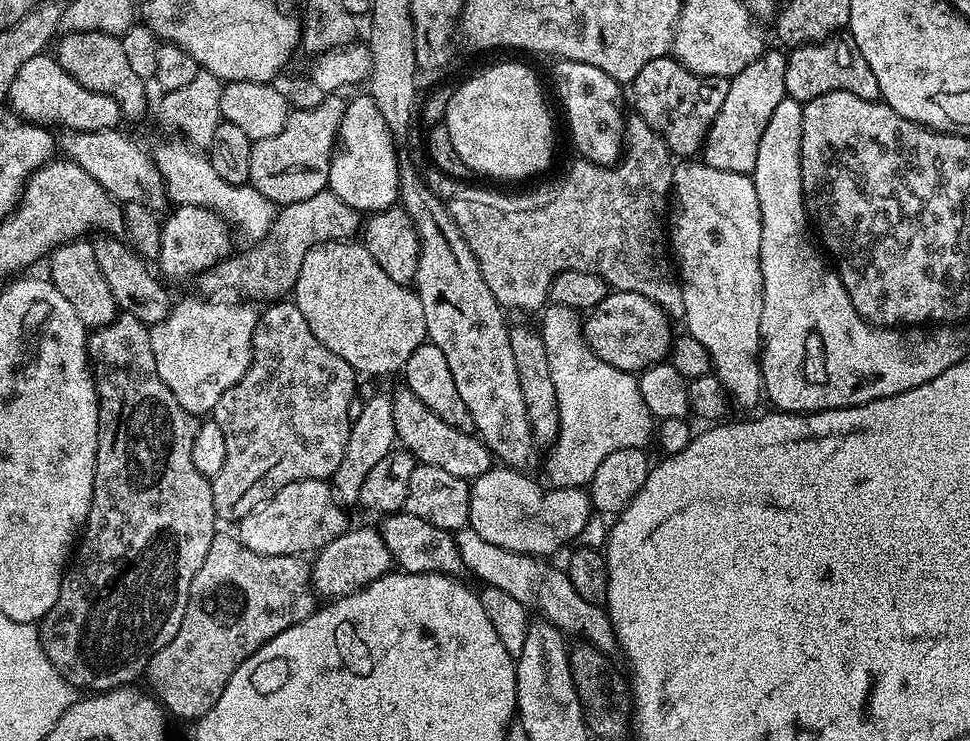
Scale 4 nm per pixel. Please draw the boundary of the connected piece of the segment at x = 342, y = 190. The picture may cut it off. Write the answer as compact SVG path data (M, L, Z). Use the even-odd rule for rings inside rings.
M361 94L349 99L332 146L327 191L361 214L393 207L400 199L400 179L396 162L398 149L392 144L395 144L394 138L386 126L386 118L382 118L378 106L374 106L372 97Z

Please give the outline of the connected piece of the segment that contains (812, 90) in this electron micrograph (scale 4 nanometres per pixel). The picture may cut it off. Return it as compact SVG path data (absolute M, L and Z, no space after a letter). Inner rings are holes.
M837 34L817 44L804 44L801 48L791 49L787 58L784 79L784 95L787 99L805 105L831 92L845 92L858 98L880 100L878 78L874 78L874 70L870 70L866 58L862 58L858 46L847 35Z

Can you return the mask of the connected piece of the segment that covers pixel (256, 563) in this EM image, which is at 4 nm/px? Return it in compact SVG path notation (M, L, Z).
M218 534L212 539L210 550L206 550L206 562L202 562L198 574L194 574L194 582L190 582L190 594L178 634L174 634L174 638L150 658L146 669L147 687L173 717L176 715L189 722L199 720L212 709L218 698L222 698L226 682L230 682L234 670L238 670L250 654L270 642L270 638L282 634L282 630L290 630L290 626L310 618L310 614L316 611L318 596L311 579L312 569L303 555L267 556L250 550L235 535Z

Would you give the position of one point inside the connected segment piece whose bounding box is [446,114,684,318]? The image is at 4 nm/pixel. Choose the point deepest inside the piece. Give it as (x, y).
(610, 221)

